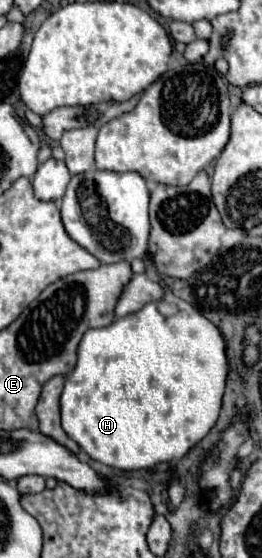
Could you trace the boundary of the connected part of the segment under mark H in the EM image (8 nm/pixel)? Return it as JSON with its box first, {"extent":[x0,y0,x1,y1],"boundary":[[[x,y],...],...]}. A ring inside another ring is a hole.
{"extent":[60,291,228,471],"boundary":[[[170,291],[160,301],[152,301],[136,313],[112,321],[108,327],[88,329],[78,345],[78,361],[64,381],[60,397],[62,429],[94,461],[108,467],[134,471],[150,469],[162,461],[182,459],[214,427],[224,385],[228,361],[224,339],[204,315],[198,315],[190,303]]]}

